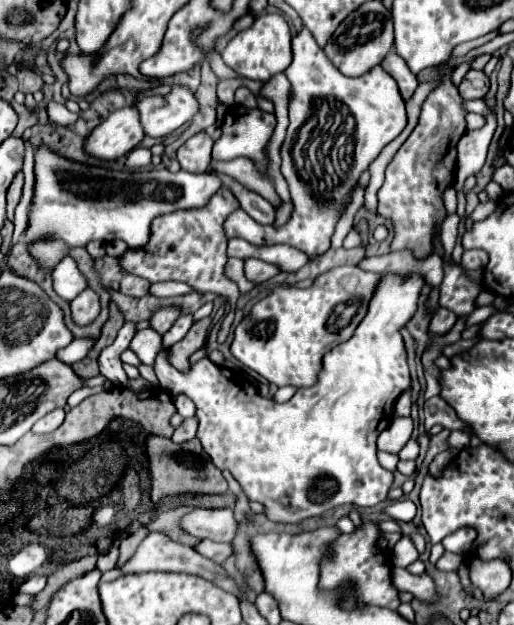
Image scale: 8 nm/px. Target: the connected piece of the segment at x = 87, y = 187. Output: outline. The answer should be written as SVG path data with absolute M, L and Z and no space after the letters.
M41 146L35 152L35 196L31 204L31 224L27 230L27 242L35 240L39 232L83 232L97 234L97 240L113 240L113 232L137 232L149 234L151 238L151 222L161 214L171 214L175 210L203 208L211 196L221 190L221 180L213 172L205 174L189 174L179 170L177 174L169 170L151 170L151 172L129 172L129 170L101 170L91 166L81 166L71 160L65 160L53 154L49 148Z

